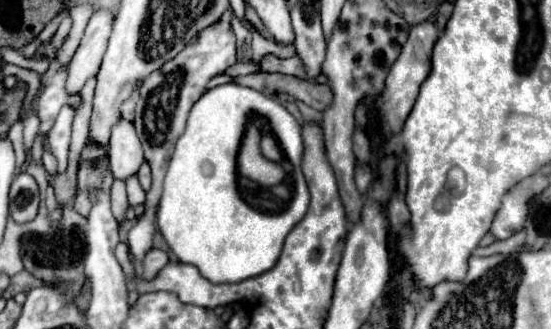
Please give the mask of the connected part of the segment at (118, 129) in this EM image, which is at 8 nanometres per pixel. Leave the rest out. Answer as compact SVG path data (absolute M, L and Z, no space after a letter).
M121 119L111 131L109 157L111 157L113 177L121 181L137 175L139 167L145 163L145 155L143 155L139 137L133 125L125 119Z

